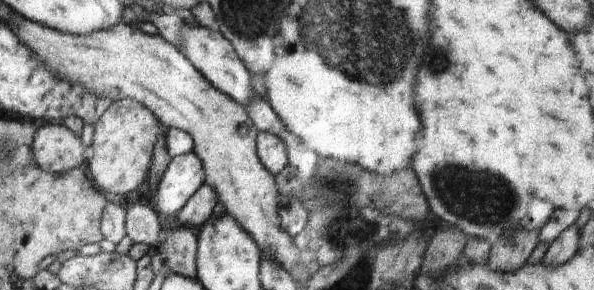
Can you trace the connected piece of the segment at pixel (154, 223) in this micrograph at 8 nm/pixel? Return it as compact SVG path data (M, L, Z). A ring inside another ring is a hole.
M132 203L126 206L125 229L134 243L148 243L155 249L163 239L158 213L150 205Z

